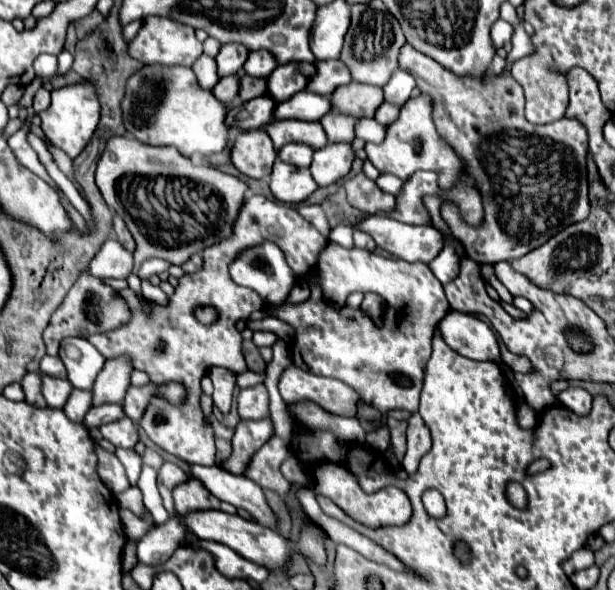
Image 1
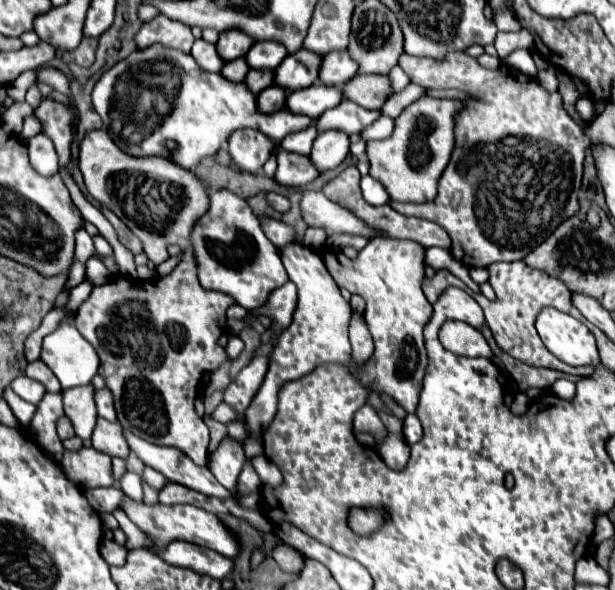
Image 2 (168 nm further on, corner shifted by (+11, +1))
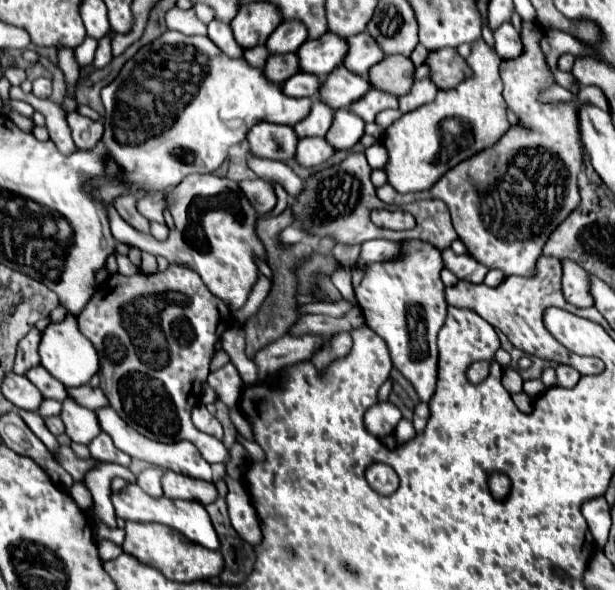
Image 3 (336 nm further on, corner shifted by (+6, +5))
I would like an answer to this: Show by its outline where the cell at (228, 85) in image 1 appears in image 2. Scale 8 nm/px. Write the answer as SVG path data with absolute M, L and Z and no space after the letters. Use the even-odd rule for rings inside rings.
M236 58L236 60L224 64L222 74L224 74L228 80L232 80L232 82L242 82L242 80L246 78L248 70L250 70L250 66L248 66L246 58Z

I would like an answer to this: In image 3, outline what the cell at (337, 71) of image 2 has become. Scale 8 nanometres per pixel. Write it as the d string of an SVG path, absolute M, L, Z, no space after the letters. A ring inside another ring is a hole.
M357 34L347 40L349 42L349 54L345 54L343 66L361 78L367 78L367 72L371 66L383 60L383 50L369 38L369 34Z

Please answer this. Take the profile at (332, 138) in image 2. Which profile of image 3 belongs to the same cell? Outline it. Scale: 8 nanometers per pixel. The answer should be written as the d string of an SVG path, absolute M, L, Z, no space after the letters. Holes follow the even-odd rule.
M337 110L333 126L325 140L333 146L333 150L351 150L363 136L363 120L349 110Z

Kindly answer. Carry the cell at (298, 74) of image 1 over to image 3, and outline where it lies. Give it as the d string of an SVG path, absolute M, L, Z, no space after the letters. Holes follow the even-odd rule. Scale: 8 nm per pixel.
M331 32L323 34L317 40L307 40L299 50L299 66L301 72L317 74L319 78L325 78L333 68L337 68L347 54L347 42L345 38L339 38Z

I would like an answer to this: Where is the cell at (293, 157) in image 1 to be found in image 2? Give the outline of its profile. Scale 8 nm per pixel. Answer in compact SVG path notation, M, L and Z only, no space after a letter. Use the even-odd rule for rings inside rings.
M312 122L312 126L288 134L288 136L282 140L280 146L282 146L284 150L288 150L288 152L310 154L310 150L312 150L312 142L316 140L316 136L318 136L318 128L316 128L316 122Z

